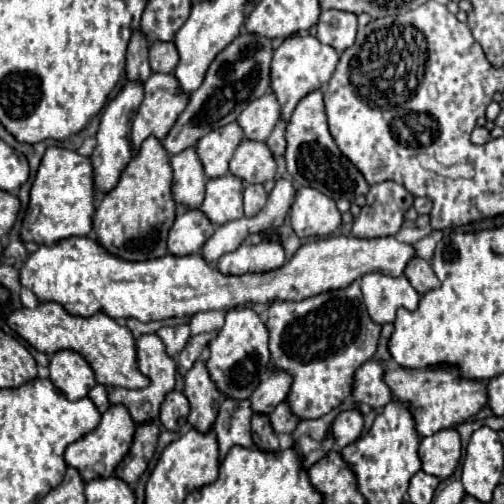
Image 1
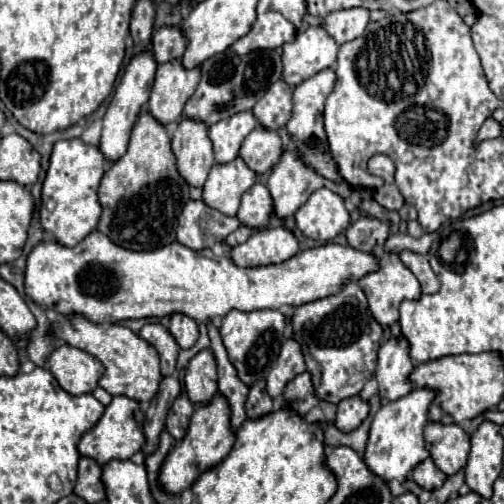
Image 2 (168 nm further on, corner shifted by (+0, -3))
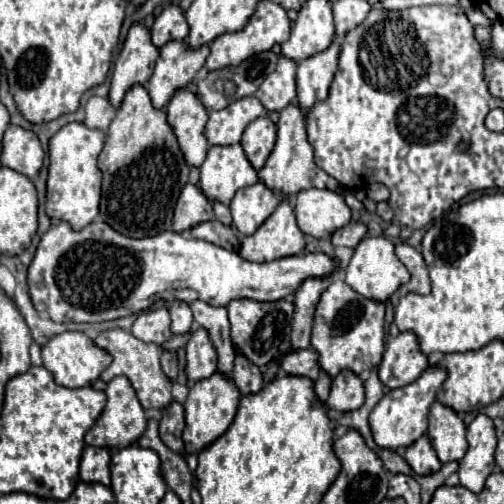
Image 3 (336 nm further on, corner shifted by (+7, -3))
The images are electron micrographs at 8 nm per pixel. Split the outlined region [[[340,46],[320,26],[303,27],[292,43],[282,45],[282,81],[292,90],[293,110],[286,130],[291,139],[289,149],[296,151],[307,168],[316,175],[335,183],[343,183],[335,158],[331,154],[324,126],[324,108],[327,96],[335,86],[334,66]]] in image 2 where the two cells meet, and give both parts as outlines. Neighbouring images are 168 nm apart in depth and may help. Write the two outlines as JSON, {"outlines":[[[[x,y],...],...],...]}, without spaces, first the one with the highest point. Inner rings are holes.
{"outlines":[[[[305,25],[292,43],[282,45],[282,81],[292,90],[303,80],[334,68],[339,48],[323,27]]],[[[334,68],[325,69],[309,79],[303,80],[300,85],[292,89],[293,110],[289,122],[286,123],[286,130],[291,139],[289,149],[299,154],[299,158],[303,160],[303,164],[306,164],[307,168],[311,168],[316,175],[323,176],[324,179],[343,183],[345,179],[341,177],[337,162],[331,154],[324,126],[325,102],[327,96],[333,91],[335,80]]]]}

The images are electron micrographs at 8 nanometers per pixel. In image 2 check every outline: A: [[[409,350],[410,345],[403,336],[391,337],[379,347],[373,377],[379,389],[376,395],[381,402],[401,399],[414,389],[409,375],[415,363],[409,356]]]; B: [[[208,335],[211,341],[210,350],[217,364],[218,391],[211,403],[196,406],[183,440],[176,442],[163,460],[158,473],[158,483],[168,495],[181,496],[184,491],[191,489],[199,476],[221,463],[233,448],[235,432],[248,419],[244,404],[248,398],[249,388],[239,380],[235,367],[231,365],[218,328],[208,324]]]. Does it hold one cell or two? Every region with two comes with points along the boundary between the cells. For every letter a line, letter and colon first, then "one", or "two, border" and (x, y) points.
A: one
B: two, border (217, 394), (220, 394), (228, 405), (230, 429), (234, 433)

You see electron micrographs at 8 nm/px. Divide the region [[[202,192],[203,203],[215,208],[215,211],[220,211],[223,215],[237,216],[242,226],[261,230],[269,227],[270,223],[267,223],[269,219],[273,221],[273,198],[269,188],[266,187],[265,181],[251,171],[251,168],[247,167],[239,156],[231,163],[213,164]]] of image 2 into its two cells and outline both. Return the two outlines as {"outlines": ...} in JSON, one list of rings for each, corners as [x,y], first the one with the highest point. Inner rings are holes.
{"outlines":[[[[239,156],[227,164],[213,164],[203,187],[202,201],[223,215],[236,217],[241,196],[256,180],[256,173]]],[[[258,179],[247,192],[241,196],[241,206],[237,212],[237,219],[242,226],[249,228],[269,227],[269,219],[273,221],[273,198],[265,181]]]]}

